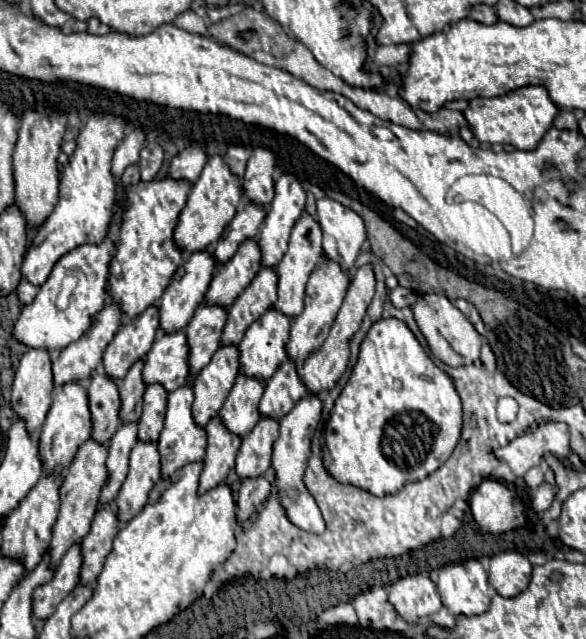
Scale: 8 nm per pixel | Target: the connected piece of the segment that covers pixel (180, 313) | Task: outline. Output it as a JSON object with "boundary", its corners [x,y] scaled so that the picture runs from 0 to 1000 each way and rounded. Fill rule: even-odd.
{"boundary":[[[333,393],[323,399],[323,405],[312,412],[309,421],[302,421],[299,433],[292,437],[288,449],[282,452],[278,465],[275,465],[275,477],[271,477],[271,490],[275,490],[275,512],[285,518],[285,521],[295,521],[295,518],[309,518],[319,512],[323,499],[329,496],[333,484],[340,474],[346,474],[350,468],[350,455],[360,443],[360,433],[363,433],[363,424],[367,424],[367,402],[357,396],[357,393]]]}

